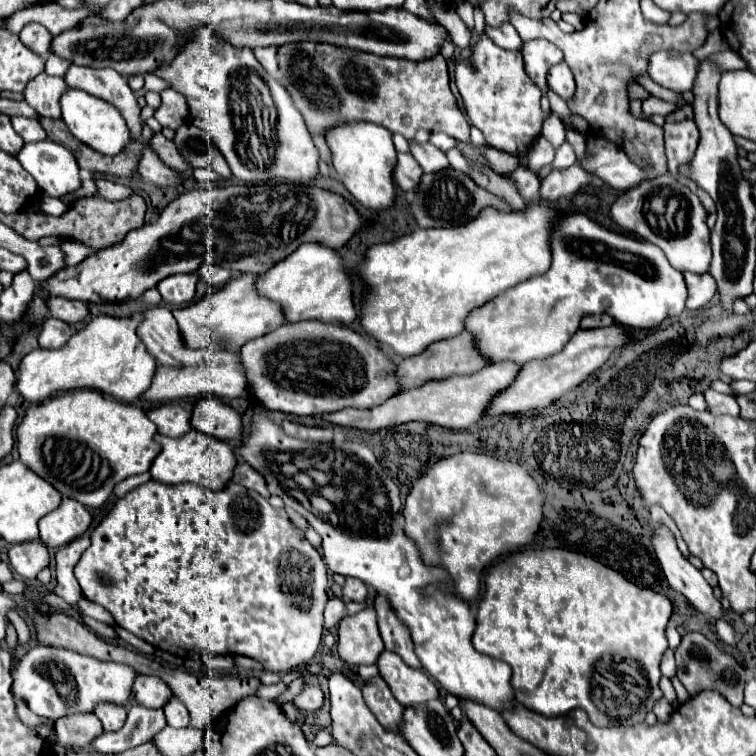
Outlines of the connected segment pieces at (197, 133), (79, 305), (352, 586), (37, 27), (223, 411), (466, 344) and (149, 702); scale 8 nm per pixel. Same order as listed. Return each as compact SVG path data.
M184 124L176 130L174 144L180 150L182 158L192 168L210 168L222 180L228 180L232 176L224 156L220 154L220 150L216 150L216 146L212 144L210 136L204 130L200 130L192 124Z
M48 296L46 298L46 306L48 306L48 314L54 318L60 318L68 324L80 322L86 314L88 314L88 306L80 300L68 300L62 296Z
M346 578L344 586L342 586L342 598L344 600L354 600L354 602L364 602L368 596L368 588L364 582L356 580L356 578Z
M36 22L26 24L24 30L20 32L20 40L24 42L24 46L28 46L38 56L48 56L52 52L50 50L52 34L42 24L36 24Z
M204 396L192 406L190 426L224 442L230 442L242 434L240 414L212 396Z
M464 330L460 336L434 342L418 356L404 358L396 370L396 376L400 382L404 382L406 388L412 388L412 386L420 386L428 380L442 380L442 378L450 378L450 376L458 376L458 374L474 374L474 372L482 370L486 364L488 364L488 360L480 354L480 350L476 350L476 340L472 338L472 334L468 334Z
M138 676L132 688L132 702L138 702L146 708L162 708L172 698L172 690L156 676Z

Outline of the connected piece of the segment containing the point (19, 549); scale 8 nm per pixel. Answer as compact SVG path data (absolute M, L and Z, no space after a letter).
M40 540L14 544L8 552L10 566L16 574L20 574L26 580L34 580L36 574L50 564L48 548Z

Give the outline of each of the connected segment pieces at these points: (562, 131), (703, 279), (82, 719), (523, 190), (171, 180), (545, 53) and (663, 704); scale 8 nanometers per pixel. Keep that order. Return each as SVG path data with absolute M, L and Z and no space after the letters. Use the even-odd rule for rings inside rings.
M550 112L550 116L544 120L540 134L542 134L554 148L558 148L560 144L564 144L564 140L566 140L566 128L564 128L564 124L562 124L562 120L558 118L556 112Z
M684 272L684 280L686 280L686 288L688 288L688 298L686 298L686 308L696 310L706 306L714 292L716 292L716 282L710 278L710 274L692 274L692 272Z
M74 714L60 718L54 728L62 748L86 748L92 744L92 738L102 734L102 722L96 714Z
M520 166L508 178L512 178L516 182L516 186L520 188L520 194L526 198L526 202L540 200L540 180L528 168Z
M150 148L144 150L144 156L142 156L140 164L138 164L138 174L146 182L152 182L156 186L172 186L172 184L180 182L178 172L170 170L168 166L164 166L160 162L160 158L154 154L154 150L150 150Z
M530 40L522 46L522 54L524 54L528 76L542 90L546 90L546 72L550 66L560 64L564 60L562 50L548 40Z
M658 700L656 702L656 706L654 706L654 714L656 714L656 718L660 720L660 722L668 722L668 718L670 718L670 714L674 712L674 708L670 706L670 702L668 700Z

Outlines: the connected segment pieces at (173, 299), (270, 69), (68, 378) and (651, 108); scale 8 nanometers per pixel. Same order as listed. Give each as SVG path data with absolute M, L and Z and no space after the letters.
M180 274L180 276L164 278L164 282L158 282L156 288L164 302L178 306L178 304L192 302L196 282L198 282L198 278L194 274Z
M266 46L266 48L256 48L254 54L258 58L258 62L266 68L266 72L270 76L276 76L278 74L278 60L276 60L276 46Z
M102 314L92 318L92 322L74 334L66 346L58 350L32 350L20 364L16 382L18 392L32 404L44 402L58 392L80 388L92 388L124 402L138 400L152 384L154 372L158 368L156 360L148 354L144 342L136 334L140 320L140 316L114 318Z
M650 96L648 100L644 100L642 110L644 110L644 114L662 114L662 116L666 116L666 114L674 112L676 106L674 106L672 102L664 102L664 100L660 100L660 98L652 98L652 96Z

